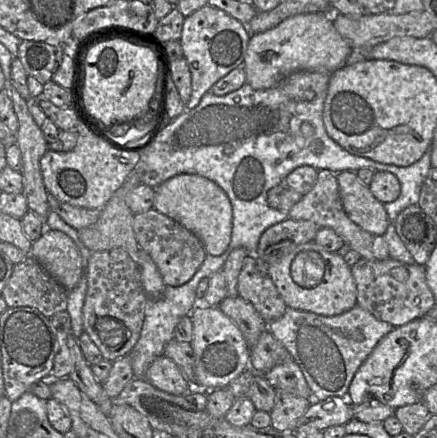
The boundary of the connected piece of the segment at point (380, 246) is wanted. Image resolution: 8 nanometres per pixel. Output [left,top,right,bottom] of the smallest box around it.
[288,169,389,261]

